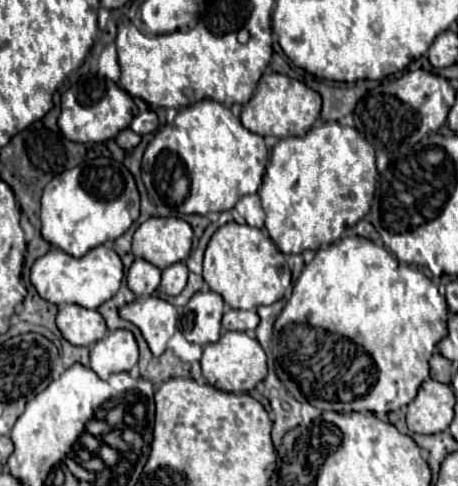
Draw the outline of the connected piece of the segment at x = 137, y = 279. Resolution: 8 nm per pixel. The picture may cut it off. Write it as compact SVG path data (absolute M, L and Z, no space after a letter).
M137 257L133 261L133 265L129 267L129 273L127 273L127 285L129 285L129 289L137 297L141 297L141 295L155 293L159 283L161 283L161 269L157 269L149 261Z

